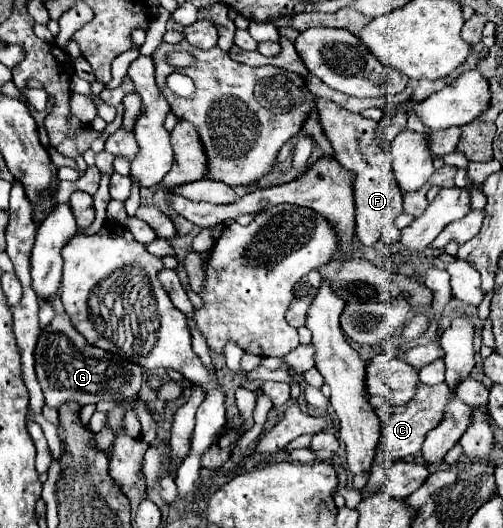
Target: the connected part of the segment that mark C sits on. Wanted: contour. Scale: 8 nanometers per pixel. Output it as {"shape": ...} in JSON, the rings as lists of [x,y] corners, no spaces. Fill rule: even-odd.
{"shape":[[[417,383],[417,389],[415,389],[417,395],[409,403],[399,405],[399,407],[383,405],[381,409],[377,409],[377,415],[381,419],[381,436],[378,447],[382,448],[384,453],[395,461],[415,455],[421,449],[427,433],[443,421],[445,407],[451,399],[449,391],[451,389],[445,383],[439,383],[439,385]]]}

